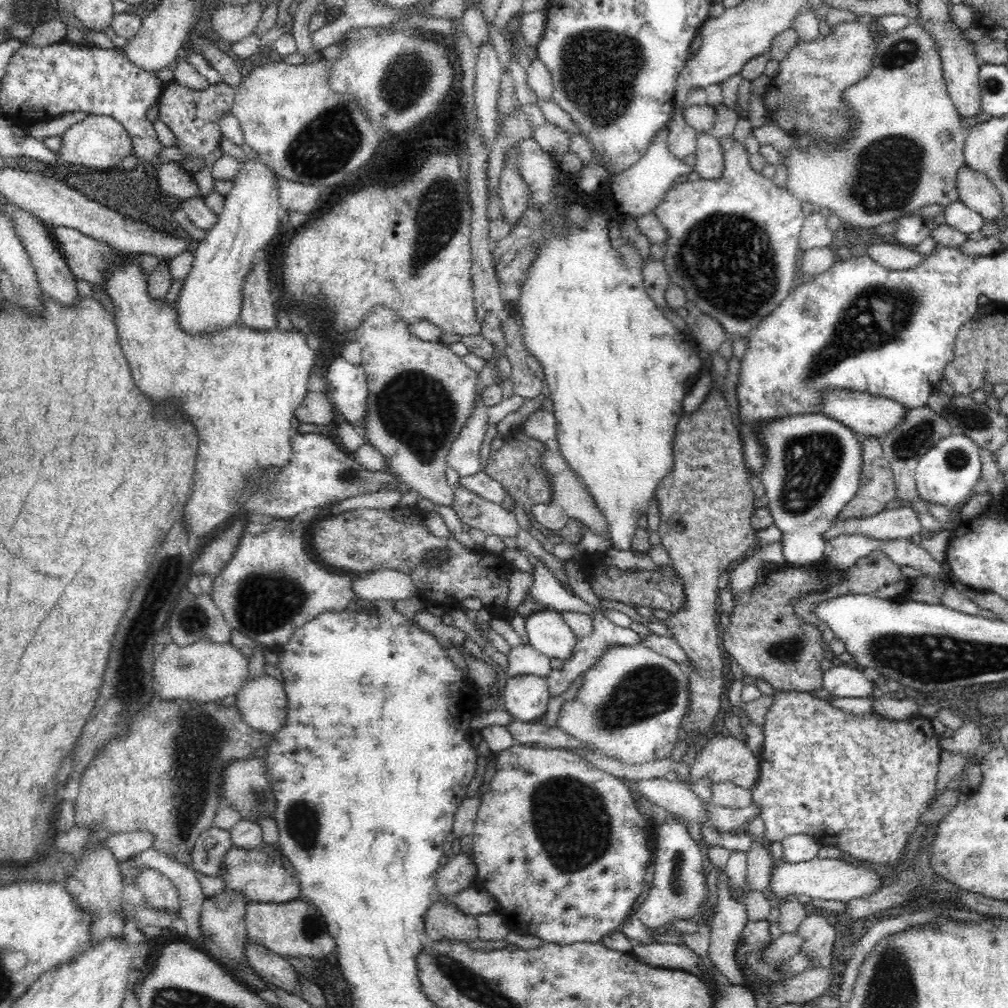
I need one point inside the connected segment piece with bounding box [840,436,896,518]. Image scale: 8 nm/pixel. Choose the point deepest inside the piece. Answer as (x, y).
(876, 486)

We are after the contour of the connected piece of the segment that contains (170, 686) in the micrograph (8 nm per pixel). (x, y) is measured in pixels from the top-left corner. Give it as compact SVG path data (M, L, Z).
M174 641L154 658L153 675L156 696L163 701L220 704L226 697L234 697L248 677L249 664L233 645L216 645L200 641L178 647Z

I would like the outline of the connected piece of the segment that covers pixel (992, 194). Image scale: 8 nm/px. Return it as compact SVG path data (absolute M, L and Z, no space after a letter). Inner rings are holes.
M964 165L959 170L957 189L959 200L980 214L984 222L996 222L1003 218L1001 194L988 177Z

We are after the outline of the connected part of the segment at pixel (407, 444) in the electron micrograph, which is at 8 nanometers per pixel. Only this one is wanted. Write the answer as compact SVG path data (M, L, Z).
M376 307L376 310L372 310L358 331L354 332L353 337L363 351L361 367L369 388L365 428L368 442L382 453L394 468L395 475L410 489L418 492L420 498L453 509L455 488L448 483L444 474L446 456L474 408L478 374L469 370L446 344L412 338L407 324L386 307Z

